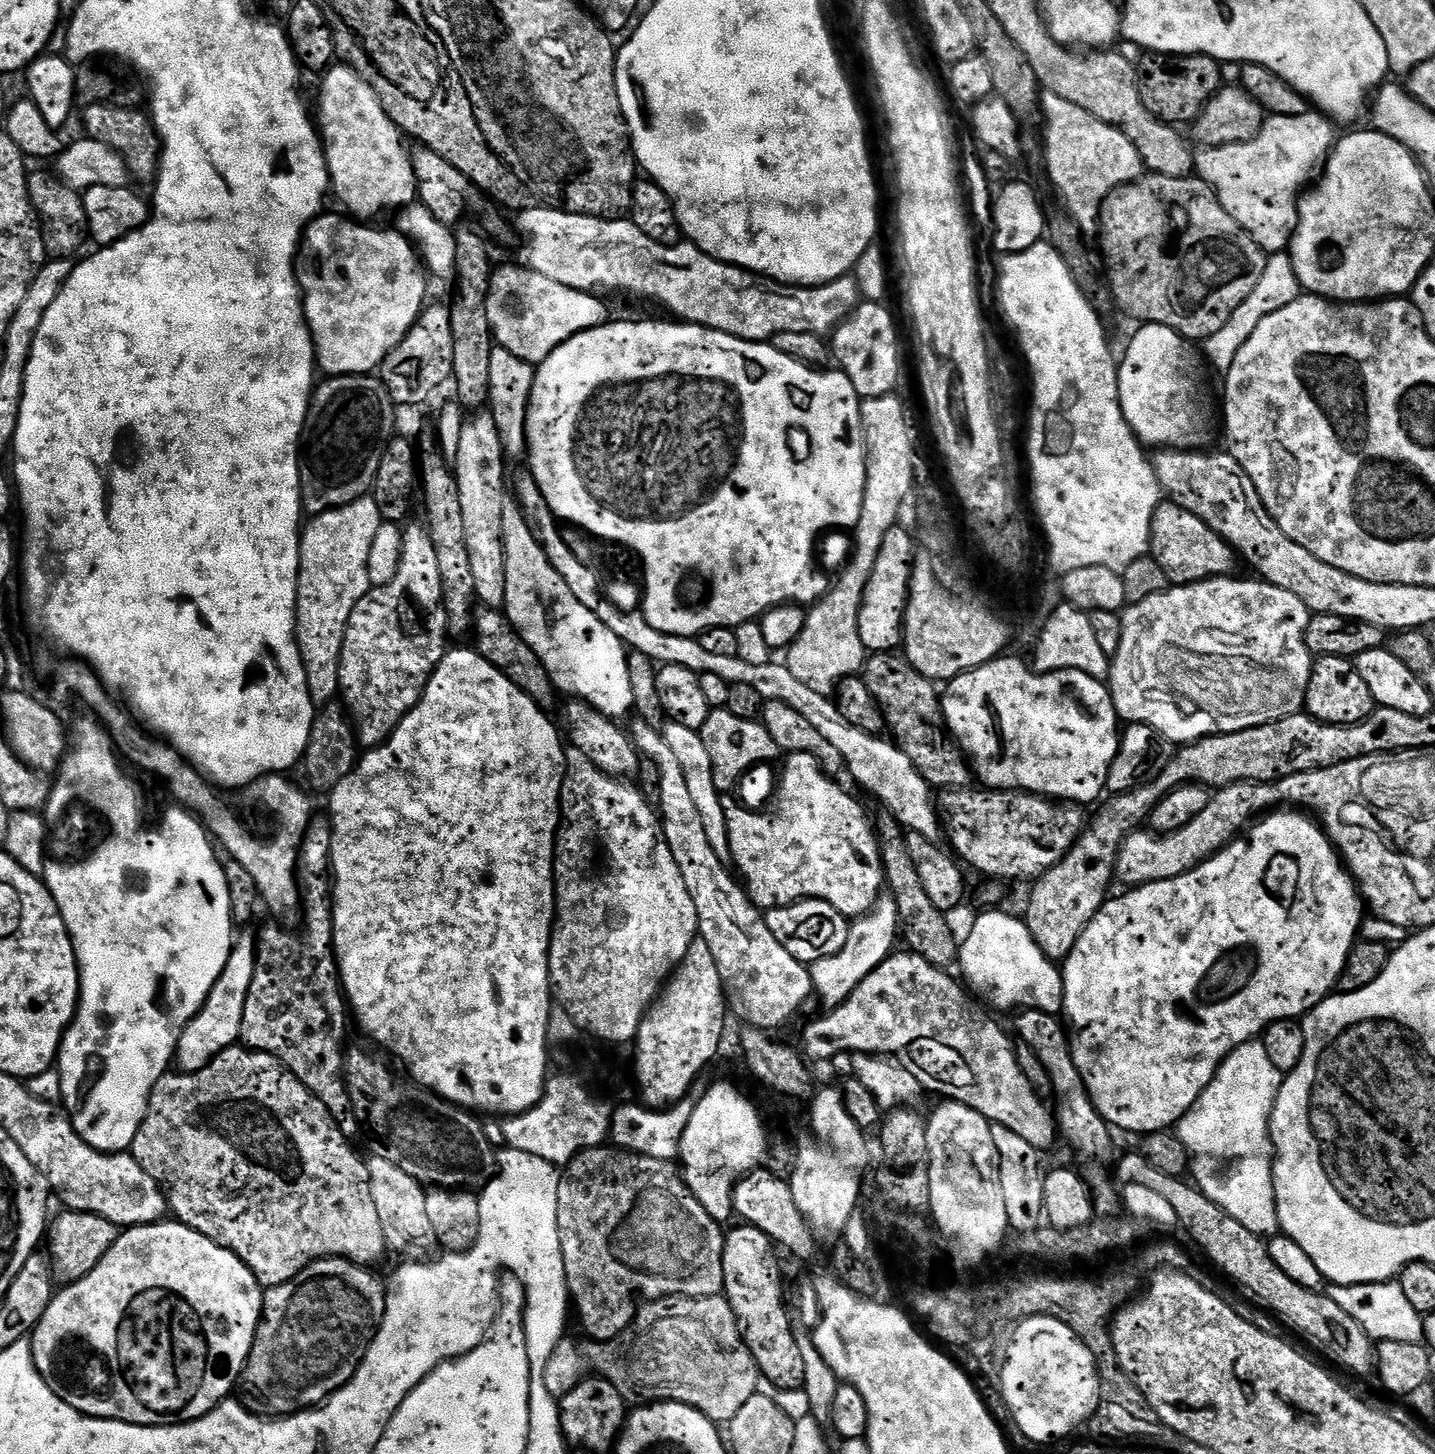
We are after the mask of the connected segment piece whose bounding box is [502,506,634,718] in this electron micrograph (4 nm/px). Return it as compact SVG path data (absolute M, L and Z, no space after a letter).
M505 507L502 514L502 530L504 531L504 549L506 550L506 598L503 611L514 627L516 633L528 643L538 654L541 664L557 689L569 692L569 697L585 700L592 708L597 708L602 714L613 718L621 718L627 712L633 711L634 689L630 686L630 666L628 665L629 649L578 598L574 598L570 586L566 586L566 578L558 572L544 552L544 547L537 542L530 526L526 522L523 512L519 507Z

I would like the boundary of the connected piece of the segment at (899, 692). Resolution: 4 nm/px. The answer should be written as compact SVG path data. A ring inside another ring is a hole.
M896 652L869 655L864 661L862 678L876 700L876 705L884 713L890 732L892 728L891 735L895 743L900 745L906 758L914 762L918 774L922 774L928 784L947 790L967 788L973 783L974 773L955 736L948 730L942 696L933 681L926 679L907 658Z

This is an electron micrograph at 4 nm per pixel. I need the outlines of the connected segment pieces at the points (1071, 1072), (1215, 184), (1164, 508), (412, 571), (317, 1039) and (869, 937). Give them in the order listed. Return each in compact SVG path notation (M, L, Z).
M1026 1008L1015 1013L1016 1032L1019 1043L1030 1046L1034 1054L1038 1054L1038 1062L1046 1066L1046 1074L1050 1074L1056 1126L1061 1137L1064 1136L1090 1160L1104 1160L1112 1152L1113 1129L1098 1114L1086 1086L1082 1082L1082 1074L1078 1074L1078 1066L1074 1066L1072 1057L1072 1041L1065 1021L1059 1015L1043 1013L1040 1009Z
M1310 110L1297 116L1269 115L1260 133L1250 142L1204 148L1197 155L1196 172L1215 190L1226 214L1230 214L1230 218L1234 218L1234 222L1238 222L1258 246L1271 254L1258 286L1254 286L1246 302L1234 310L1234 315L1218 334L1210 334L1210 338L1203 341L1202 352L1207 363L1212 363L1220 374L1228 373L1230 366L1234 366L1238 350L1242 350L1250 334L1254 334L1255 328L1268 315L1282 310L1282 306L1290 306L1290 302L1302 294L1298 274L1294 274L1294 262L1285 249L1291 245L1296 232L1300 197L1313 177L1323 169L1337 139L1337 125L1319 111Z
M1169 500L1161 501L1151 520L1150 554L1166 570L1171 585L1180 587L1215 576L1231 575L1238 558L1229 544L1197 515Z
M423 523L407 525L404 528L402 562L398 566L396 577L390 582L386 582L386 586L369 588L368 593L358 602L358 606L354 606L354 610L350 614L350 622L346 626L344 641L342 642L339 695L342 697L342 703L348 715L352 718L356 730L356 739L361 749L371 750L383 744L387 740L388 735L402 722L404 715L420 701L422 694L426 690L426 686L430 682L432 671L438 666L438 662L444 657L444 653L449 647L448 640L450 641L450 633L448 631L448 615L446 614L446 606L444 605L444 595L442 594L442 574L438 571L438 550L434 548L434 542L428 533L427 527Z
M313 815L306 834L302 838L300 860L296 864L296 881L300 887L304 929L300 936L288 928L268 924L256 936L256 965L254 980L250 982L246 994L246 1010L242 1014L240 1040L257 1052L268 1052L278 1058L290 1071L319 1098L338 1121L342 1134L349 1138L361 1135L362 1125L352 1111L350 1094L344 1081L344 1057L346 1043L344 1035L350 1024L350 1009L346 1003L340 982L340 972L336 969L336 954L332 950L332 821L327 815Z
M881 895L876 905L867 914L851 921L846 946L842 946L838 954L830 954L830 958L822 958L811 964L815 999L820 999L825 1004L823 1007L828 1010L843 1004L860 985L862 978L866 978L866 974L873 972L887 956L892 955L901 932L898 906L892 900L891 895Z

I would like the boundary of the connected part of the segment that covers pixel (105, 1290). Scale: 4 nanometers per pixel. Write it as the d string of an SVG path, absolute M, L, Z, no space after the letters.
M179 1222L168 1223L139 1224L136 1228L121 1231L114 1246L110 1246L102 1262L98 1262L98 1266L94 1266L94 1270L86 1274L86 1278L61 1287L53 1295L46 1314L42 1314L40 1323L36 1325L36 1331L31 1333L32 1357L42 1378L46 1378L48 1385L83 1416L93 1416L99 1420L121 1420L138 1426L189 1424L192 1420L202 1418L207 1412L217 1408L223 1400L229 1399L237 1387L250 1350L254 1346L260 1311L264 1305L265 1289L261 1288L254 1274L246 1266L246 1262L238 1258L238 1254L198 1234L198 1230L190 1226Z

